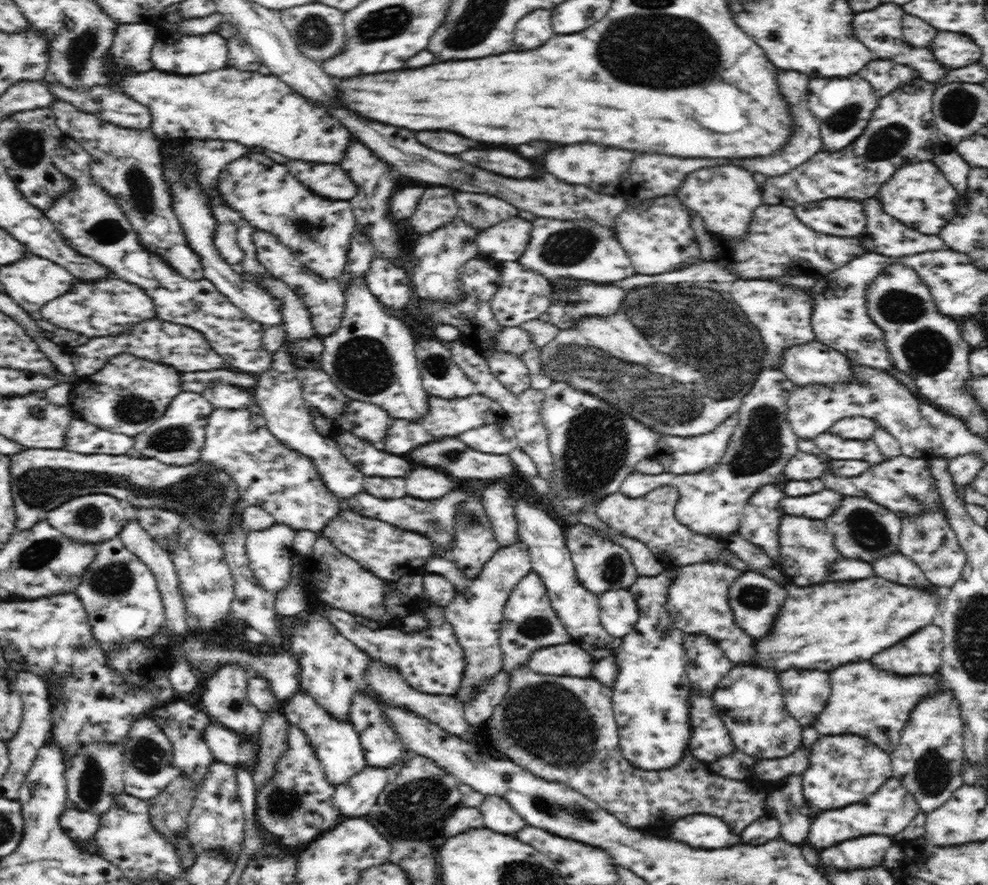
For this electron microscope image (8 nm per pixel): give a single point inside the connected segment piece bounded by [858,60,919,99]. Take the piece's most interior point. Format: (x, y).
(885, 76)

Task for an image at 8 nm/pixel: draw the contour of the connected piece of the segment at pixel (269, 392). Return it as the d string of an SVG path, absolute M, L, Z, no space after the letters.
M278 350L274 353L274 362L272 368L257 375L258 380L255 384L254 404L259 407L262 415L264 415L268 431L284 446L300 452L300 454L308 456L312 459L316 470L320 473L320 479L324 481L328 490L336 496L340 501L345 498L362 492L362 482L364 482L364 474L355 466L352 466L340 445L329 437L322 436L316 431L312 422L312 415L308 411L309 406L304 400L300 380L297 380L295 367L291 363L291 356L285 350Z

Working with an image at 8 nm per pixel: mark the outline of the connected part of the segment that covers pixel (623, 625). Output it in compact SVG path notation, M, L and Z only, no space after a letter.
M612 589L599 595L599 619L607 633L622 638L635 629L639 610L629 589Z

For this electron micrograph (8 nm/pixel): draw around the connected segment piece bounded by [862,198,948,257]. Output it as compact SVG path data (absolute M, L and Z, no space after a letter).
M868 198L862 204L868 218L862 240L868 252L894 257L948 249L938 235L921 233L900 224L896 218L888 216L885 212L878 212L882 210L878 200Z

